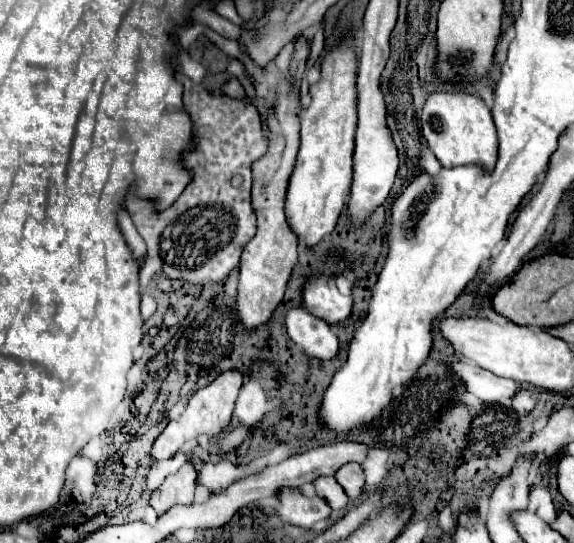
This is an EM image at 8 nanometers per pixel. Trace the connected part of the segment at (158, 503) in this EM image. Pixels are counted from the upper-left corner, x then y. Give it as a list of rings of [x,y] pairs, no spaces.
[[[187,461],[177,473],[169,475],[157,491],[151,495],[151,507],[157,511],[157,515],[163,515],[173,505],[189,505],[193,503],[195,493],[195,469]]]

